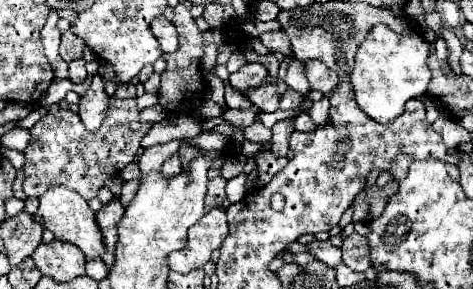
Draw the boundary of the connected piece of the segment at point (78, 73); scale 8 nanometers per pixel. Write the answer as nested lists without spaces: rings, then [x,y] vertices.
[[[75,59],[69,63],[69,77],[71,83],[83,83],[87,79],[87,71],[85,71],[85,61],[83,59]]]

